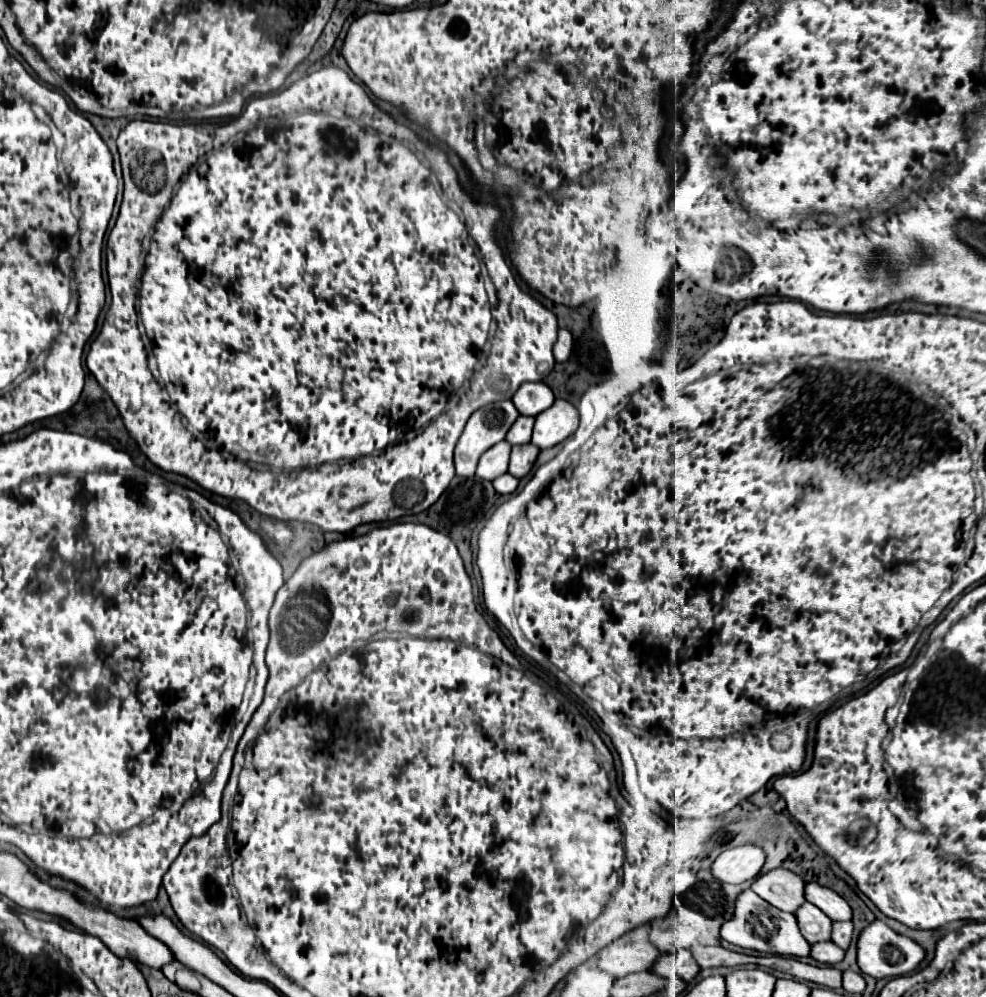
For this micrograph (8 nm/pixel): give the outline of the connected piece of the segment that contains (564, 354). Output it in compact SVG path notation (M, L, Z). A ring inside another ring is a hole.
M559 329L559 335L557 335L557 343L553 347L553 355L555 355L555 361L567 361L569 359L569 353L571 353L571 345L573 345L573 337L567 329Z

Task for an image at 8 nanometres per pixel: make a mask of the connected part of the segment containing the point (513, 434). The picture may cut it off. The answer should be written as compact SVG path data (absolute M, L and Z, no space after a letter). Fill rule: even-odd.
M517 417L517 421L511 425L511 429L507 431L507 441L511 445L521 445L521 443L529 443L531 441L531 429L533 429L535 417Z

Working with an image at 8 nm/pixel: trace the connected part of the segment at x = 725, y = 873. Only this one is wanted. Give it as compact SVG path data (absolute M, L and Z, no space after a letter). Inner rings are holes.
M739 845L723 851L711 865L713 877L725 883L753 881L765 863L765 853L757 845Z

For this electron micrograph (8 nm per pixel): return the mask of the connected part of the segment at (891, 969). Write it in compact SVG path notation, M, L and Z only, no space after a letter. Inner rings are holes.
M875 919L873 923L869 923L857 941L857 963L859 969L875 979L883 979L883 977L897 977L897 975L905 975L913 969L917 969L917 965L923 961L925 951L911 941L909 937L903 937L899 933L895 933L893 929L889 929L883 921Z

